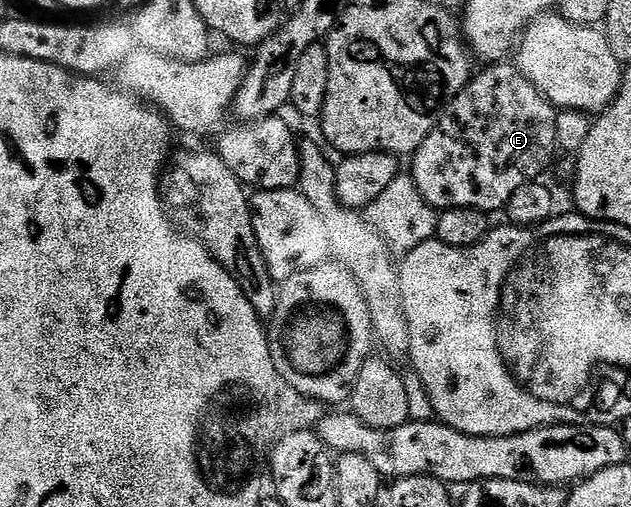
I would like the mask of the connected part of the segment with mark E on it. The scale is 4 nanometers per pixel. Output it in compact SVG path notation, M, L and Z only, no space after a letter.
M510 62L486 66L462 89L441 116L424 142L414 151L412 175L420 194L435 210L471 208L497 214L509 205L512 194L520 186L535 183L550 164L554 152L559 151L556 122L559 109L543 96L524 74Z

